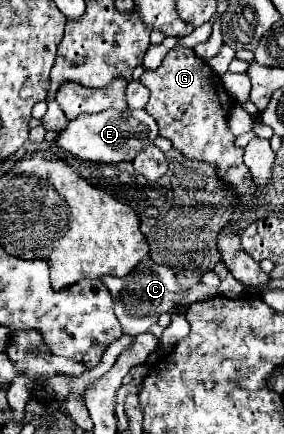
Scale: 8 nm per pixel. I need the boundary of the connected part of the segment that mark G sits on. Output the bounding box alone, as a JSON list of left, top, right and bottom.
[141,46,257,210]

